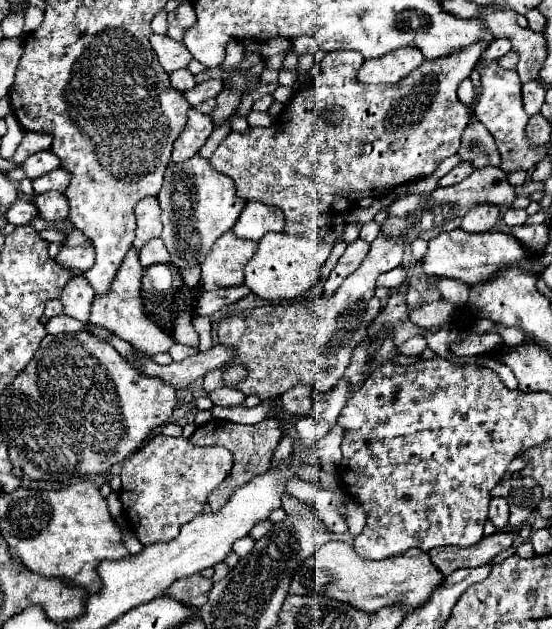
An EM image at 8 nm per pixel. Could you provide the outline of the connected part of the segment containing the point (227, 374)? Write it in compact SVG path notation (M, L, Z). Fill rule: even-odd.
M229 365L223 371L223 385L235 389L245 379L245 375L247 375L247 367L245 365Z

